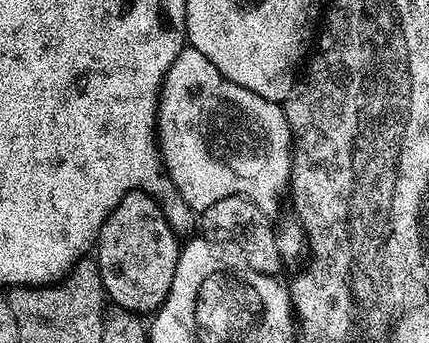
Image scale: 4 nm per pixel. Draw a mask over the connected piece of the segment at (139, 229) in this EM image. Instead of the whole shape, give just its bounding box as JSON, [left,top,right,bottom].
[97,191,181,316]

